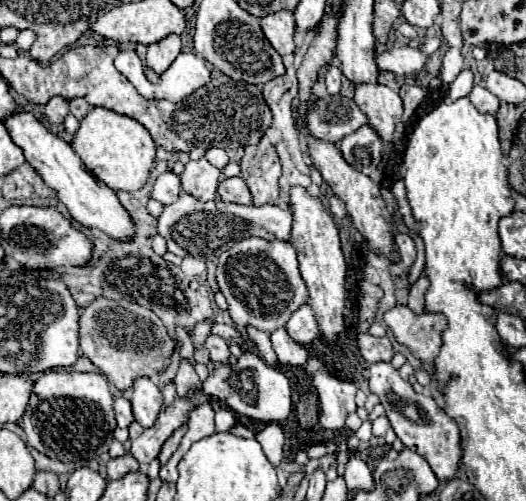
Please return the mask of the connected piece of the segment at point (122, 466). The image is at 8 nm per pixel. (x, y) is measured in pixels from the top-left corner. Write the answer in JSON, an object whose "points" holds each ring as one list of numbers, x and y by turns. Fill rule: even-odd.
{"points":[[124,454,120,458,112,458,108,464,106,464,106,474,110,480,118,480,122,476,126,476,128,472,132,470,138,470,140,464,134,460,132,454]]}

